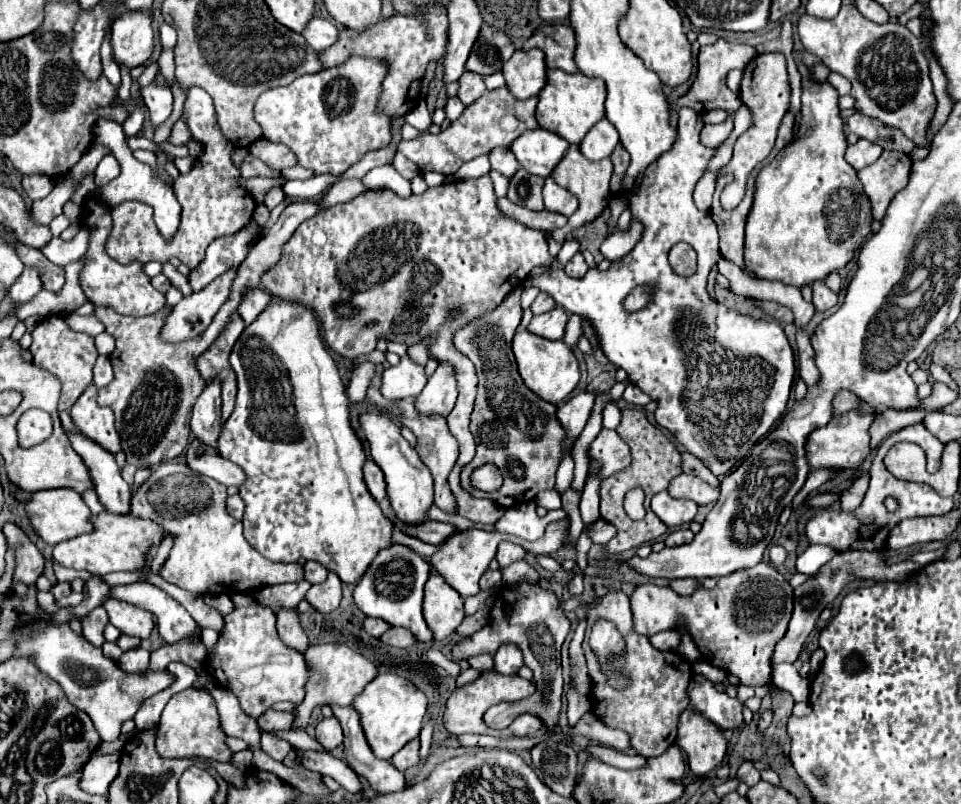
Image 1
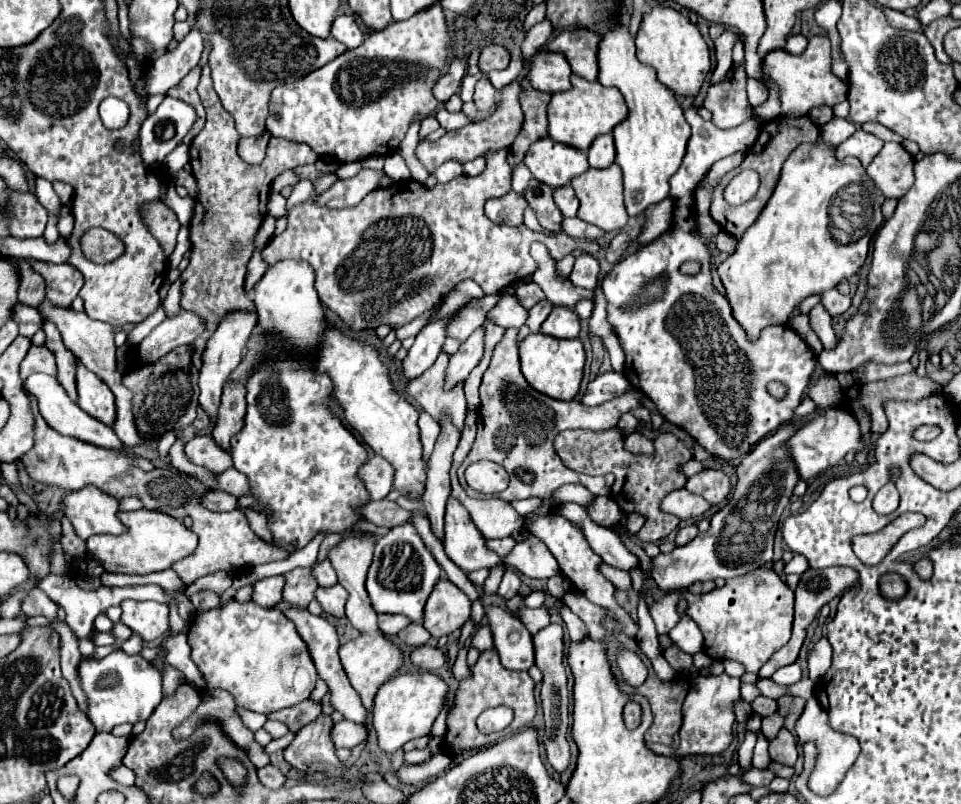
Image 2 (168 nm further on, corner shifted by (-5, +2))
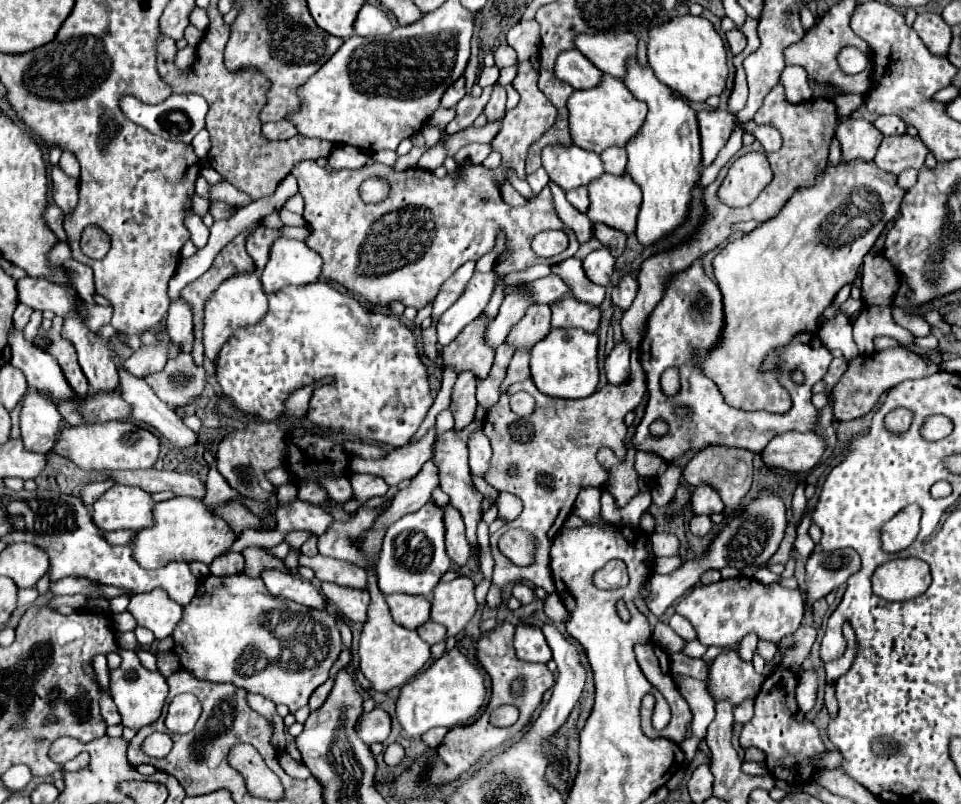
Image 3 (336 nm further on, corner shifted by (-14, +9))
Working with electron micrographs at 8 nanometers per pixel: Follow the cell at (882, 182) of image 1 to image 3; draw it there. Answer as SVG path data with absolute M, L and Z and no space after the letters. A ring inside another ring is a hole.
M905 133L899 137L885 137L875 155L875 163L883 171L899 175L911 167L921 169L925 163L925 155L927 147L923 145L923 141Z

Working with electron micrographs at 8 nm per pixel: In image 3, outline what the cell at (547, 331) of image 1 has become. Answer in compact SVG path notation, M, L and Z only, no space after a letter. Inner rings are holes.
M565 297L551 305L553 327L579 327L593 333L599 327L601 311L589 303L577 301L575 297Z

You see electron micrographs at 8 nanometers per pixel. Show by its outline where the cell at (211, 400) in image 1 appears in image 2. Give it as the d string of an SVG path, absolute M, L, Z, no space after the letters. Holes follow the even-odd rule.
M232 312L230 316L224 316L218 322L218 328L210 336L210 340L206 342L206 350L202 354L202 368L200 368L198 384L200 384L200 406L210 416L212 422L216 422L216 416L218 416L218 406L220 406L224 382L246 354L246 342L250 338L254 326L258 324L256 318L258 318L256 312Z

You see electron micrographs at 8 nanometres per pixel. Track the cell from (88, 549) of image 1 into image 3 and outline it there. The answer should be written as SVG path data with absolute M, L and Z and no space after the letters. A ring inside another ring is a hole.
M173 497L169 501L161 501L153 505L153 527L141 529L135 533L131 543L133 557L143 569L157 569L171 561L201 561L211 565L211 561L231 547L235 535L223 523L223 519L213 517L213 513L195 499L189 497Z

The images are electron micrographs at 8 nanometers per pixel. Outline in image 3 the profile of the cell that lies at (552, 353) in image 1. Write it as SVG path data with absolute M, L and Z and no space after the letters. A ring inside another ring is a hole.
M551 329L547 337L531 349L531 379L537 389L549 397L581 399L595 393L599 383L597 335L583 329Z

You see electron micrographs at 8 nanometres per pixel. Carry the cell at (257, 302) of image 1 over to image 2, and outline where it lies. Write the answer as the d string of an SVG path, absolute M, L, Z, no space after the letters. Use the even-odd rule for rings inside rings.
M254 250L254 254L252 254L252 258L250 258L250 262L248 262L248 274L246 274L246 290L250 292L250 288L262 278L262 274L266 272L266 262L264 262L264 258L262 258L262 252L258 252L258 250Z

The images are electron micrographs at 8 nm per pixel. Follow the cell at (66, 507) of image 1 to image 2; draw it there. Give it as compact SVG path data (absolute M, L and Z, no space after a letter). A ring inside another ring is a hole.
M86 486L72 492L64 500L64 512L72 520L76 534L88 540L94 534L122 534L126 526L118 520L120 500L102 492L100 488Z

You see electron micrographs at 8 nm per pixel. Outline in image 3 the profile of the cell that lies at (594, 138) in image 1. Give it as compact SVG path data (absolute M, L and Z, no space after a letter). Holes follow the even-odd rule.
M611 147L611 149L605 149L601 153L601 161L603 161L607 173L623 175L625 173L625 163L627 163L627 153L625 153L623 147Z

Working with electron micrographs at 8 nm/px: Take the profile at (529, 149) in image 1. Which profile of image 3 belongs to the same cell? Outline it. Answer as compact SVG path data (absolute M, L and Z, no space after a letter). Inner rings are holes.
M547 145L541 151L541 161L549 179L565 191L589 185L589 181L605 173L601 157L597 153L587 153L577 145Z

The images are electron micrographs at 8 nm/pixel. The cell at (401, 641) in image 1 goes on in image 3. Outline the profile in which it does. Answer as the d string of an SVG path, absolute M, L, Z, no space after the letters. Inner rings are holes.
M427 621L427 623L423 623L419 629L417 629L417 635L423 639L423 641L427 641L429 645L433 645L433 643L439 643L441 639L445 639L445 629L443 629L443 625L439 625L439 623L435 623L435 621Z

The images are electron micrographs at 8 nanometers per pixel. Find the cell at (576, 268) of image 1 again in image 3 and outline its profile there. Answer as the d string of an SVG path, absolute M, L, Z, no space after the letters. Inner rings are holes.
M607 247L591 251L583 261L583 269L585 269L585 275L595 285L607 285L611 273L615 269L615 257L611 255L611 251Z

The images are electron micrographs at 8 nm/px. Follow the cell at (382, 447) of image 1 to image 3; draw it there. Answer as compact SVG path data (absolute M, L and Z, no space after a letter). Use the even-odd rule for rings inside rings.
M323 279L311 285L287 287L271 293L267 315L257 325L239 329L223 345L217 359L217 379L223 393L231 397L233 405L243 413L257 415L265 421L275 421L281 415L283 401L291 391L311 385L327 375L335 381L315 389L313 403L307 411L307 419L319 427L345 429L379 443L407 443L433 405L427 371L417 355L411 329L399 317L371 313L351 293L337 291Z

